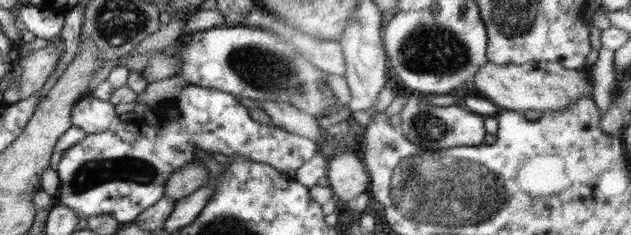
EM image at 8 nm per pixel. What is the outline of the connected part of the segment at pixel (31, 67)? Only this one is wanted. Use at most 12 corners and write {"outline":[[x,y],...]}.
{"outline":[[58,36],[21,60],[19,101],[33,97],[54,73]]}

